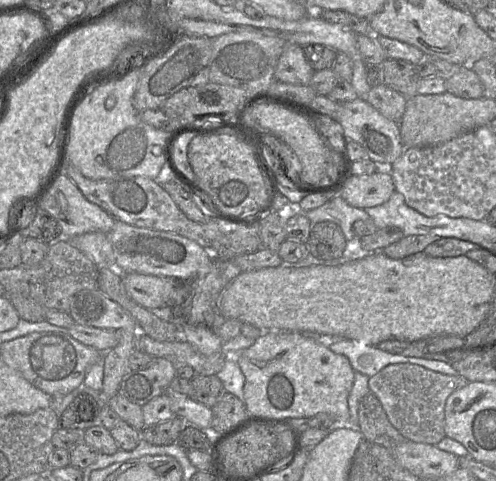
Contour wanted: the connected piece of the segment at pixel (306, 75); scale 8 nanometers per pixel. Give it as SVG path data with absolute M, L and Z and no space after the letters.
M286 43L275 68L275 80L295 85L309 85L314 74L307 62L303 47Z

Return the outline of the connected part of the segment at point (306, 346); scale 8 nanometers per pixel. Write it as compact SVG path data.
M268 332L256 339L250 347L237 351L236 361L245 377L244 403L252 417L285 422L291 418L311 418L323 412L334 418L334 428L346 427L350 418L348 397L355 371L345 356L334 353L299 332Z

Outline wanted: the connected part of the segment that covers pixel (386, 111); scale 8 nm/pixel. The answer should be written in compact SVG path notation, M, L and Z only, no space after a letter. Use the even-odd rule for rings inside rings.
M381 83L371 87L365 100L383 116L399 123L406 109L407 97Z

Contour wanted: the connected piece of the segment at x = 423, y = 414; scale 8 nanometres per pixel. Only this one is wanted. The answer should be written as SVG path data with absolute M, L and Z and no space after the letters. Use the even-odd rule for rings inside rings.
M411 363L391 364L383 368L368 380L368 387L381 402L390 423L406 439L417 443L437 445L445 433L445 404L447 398L456 390L464 387L468 381L459 376L451 376L426 369Z

